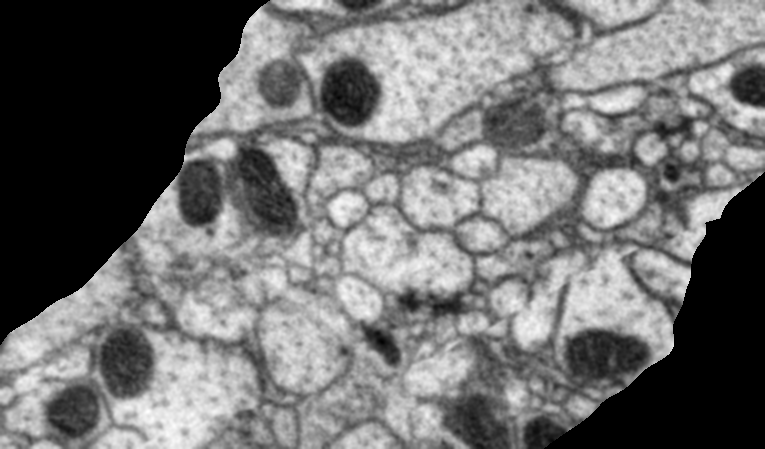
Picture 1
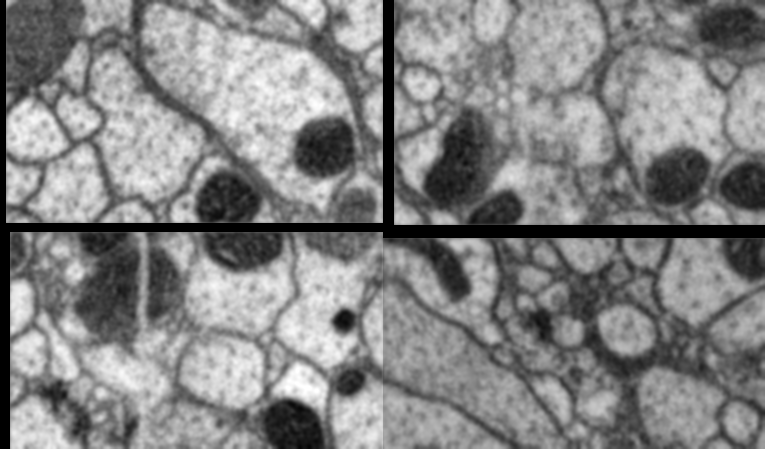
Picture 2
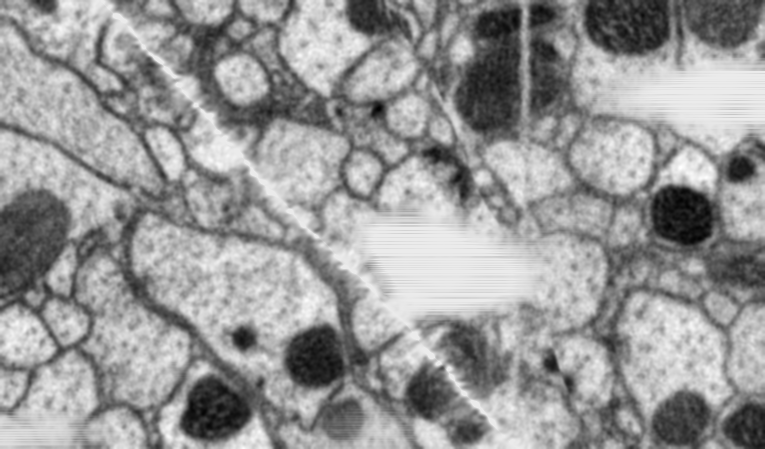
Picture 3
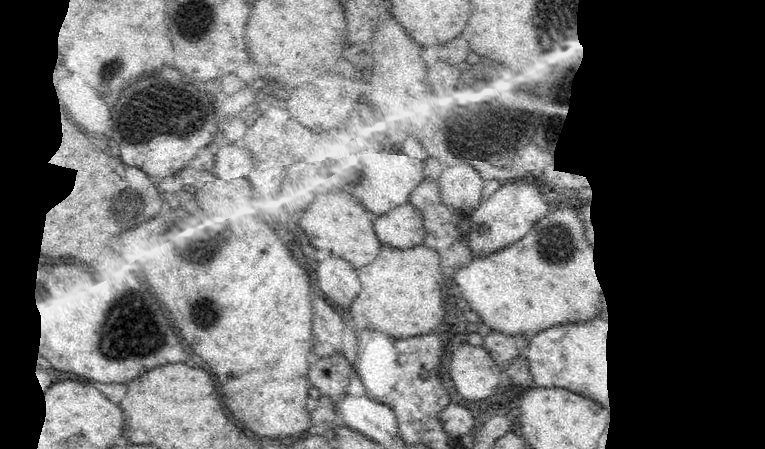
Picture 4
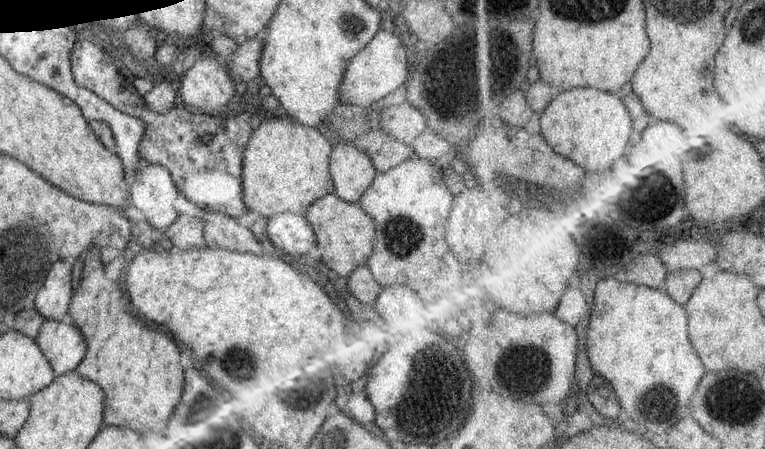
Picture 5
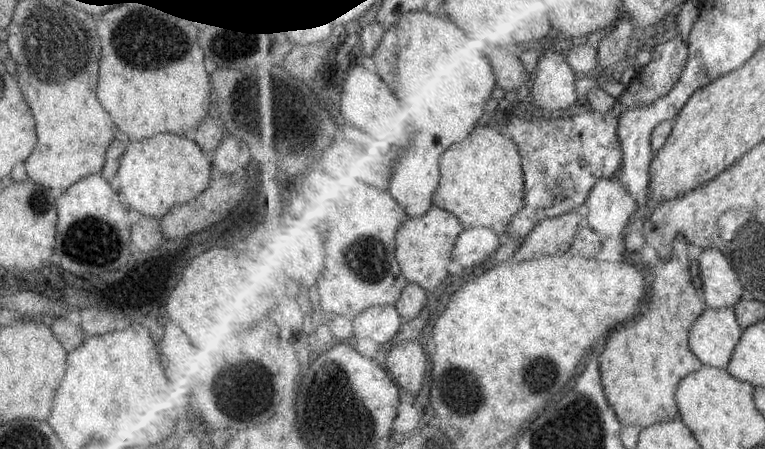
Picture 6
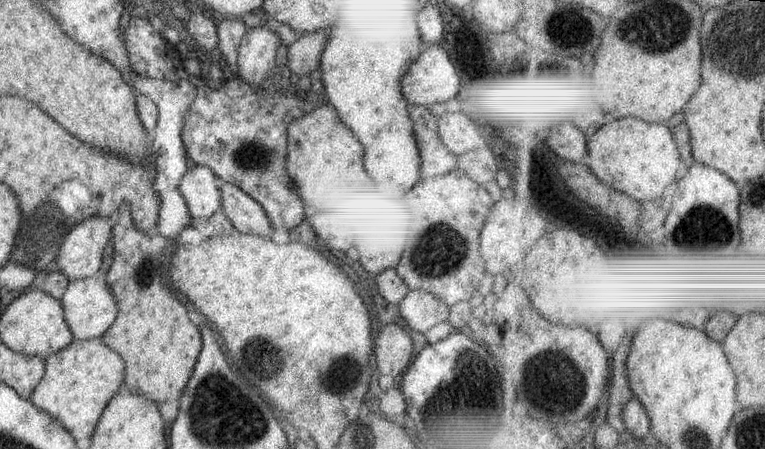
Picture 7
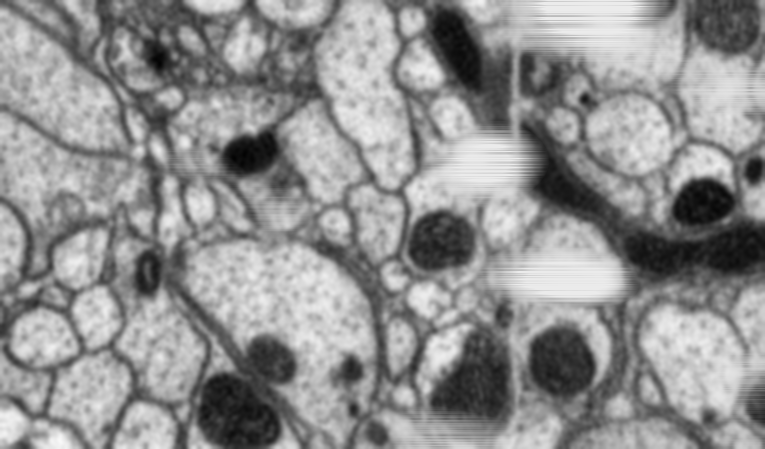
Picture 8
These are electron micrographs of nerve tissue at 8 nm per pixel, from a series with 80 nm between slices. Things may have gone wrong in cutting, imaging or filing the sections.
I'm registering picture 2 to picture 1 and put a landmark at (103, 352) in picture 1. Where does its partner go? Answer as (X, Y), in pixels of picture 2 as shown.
(678, 200)

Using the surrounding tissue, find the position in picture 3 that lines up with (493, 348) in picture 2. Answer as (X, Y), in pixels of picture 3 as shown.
(101, 93)

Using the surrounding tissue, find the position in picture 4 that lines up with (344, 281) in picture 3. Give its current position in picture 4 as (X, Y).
(274, 225)

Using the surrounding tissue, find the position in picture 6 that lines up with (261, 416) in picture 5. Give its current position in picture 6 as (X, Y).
(510, 422)

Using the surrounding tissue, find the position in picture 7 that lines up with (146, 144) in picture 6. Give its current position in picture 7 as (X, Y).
(647, 129)

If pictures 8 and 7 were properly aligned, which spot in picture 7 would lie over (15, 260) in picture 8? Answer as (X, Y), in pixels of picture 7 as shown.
(18, 242)

